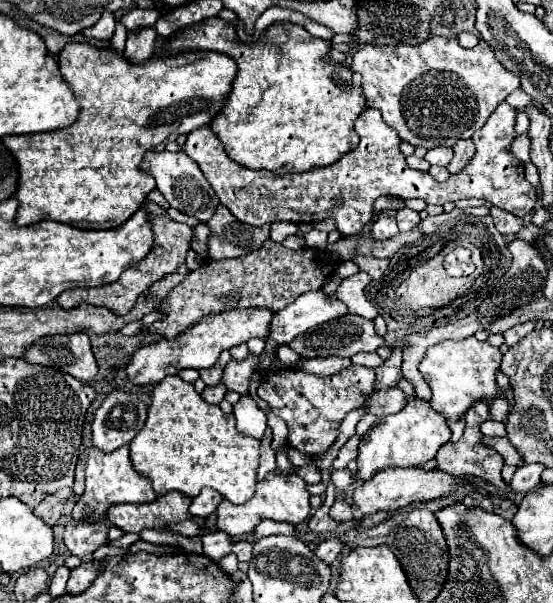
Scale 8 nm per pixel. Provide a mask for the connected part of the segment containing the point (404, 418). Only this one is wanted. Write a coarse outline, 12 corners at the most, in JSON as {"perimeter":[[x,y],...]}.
{"perimeter":[[414,395],[364,433],[356,459],[366,481],[418,467],[450,427]]}

